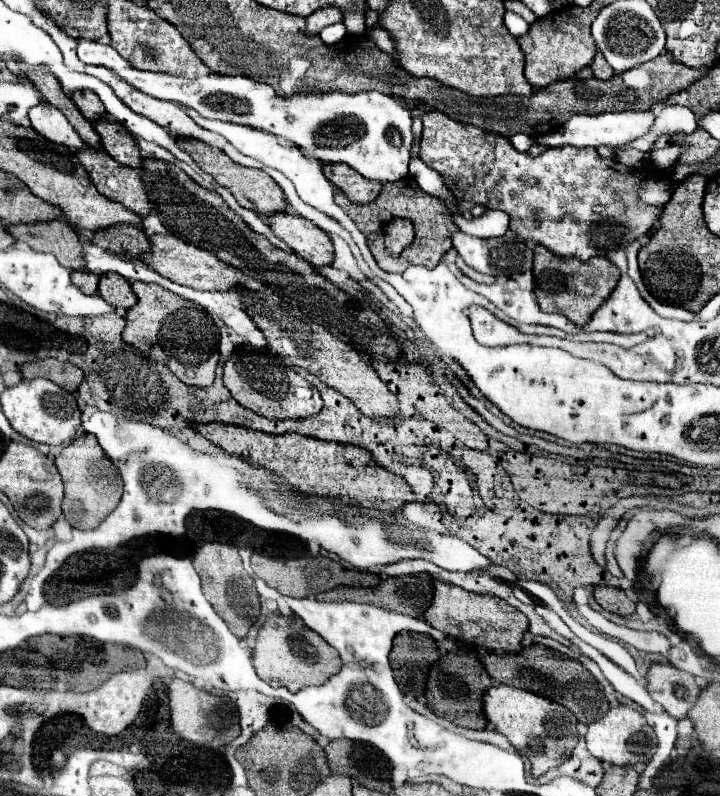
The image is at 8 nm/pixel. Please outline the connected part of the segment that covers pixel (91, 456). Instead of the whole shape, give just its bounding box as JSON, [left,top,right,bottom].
[55,433,123,529]

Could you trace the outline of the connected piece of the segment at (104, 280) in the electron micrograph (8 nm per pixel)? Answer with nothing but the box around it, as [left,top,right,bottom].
[99,273,137,309]

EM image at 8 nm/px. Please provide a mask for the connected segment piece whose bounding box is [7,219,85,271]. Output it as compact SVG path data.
M49 221L49 223L33 223L33 225L11 225L9 233L27 243L35 251L53 253L57 261L67 269L85 269L83 261L83 243L79 239L77 229L67 221Z

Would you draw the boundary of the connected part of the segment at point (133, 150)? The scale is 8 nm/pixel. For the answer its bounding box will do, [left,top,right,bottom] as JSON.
[93,119,141,167]

